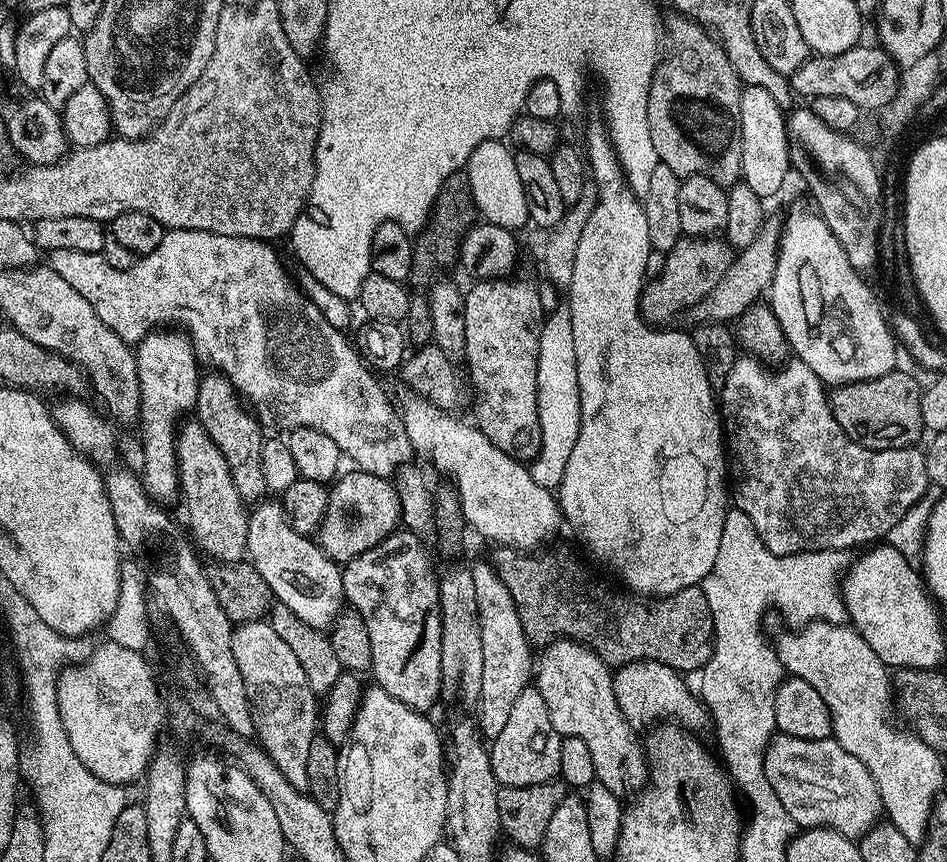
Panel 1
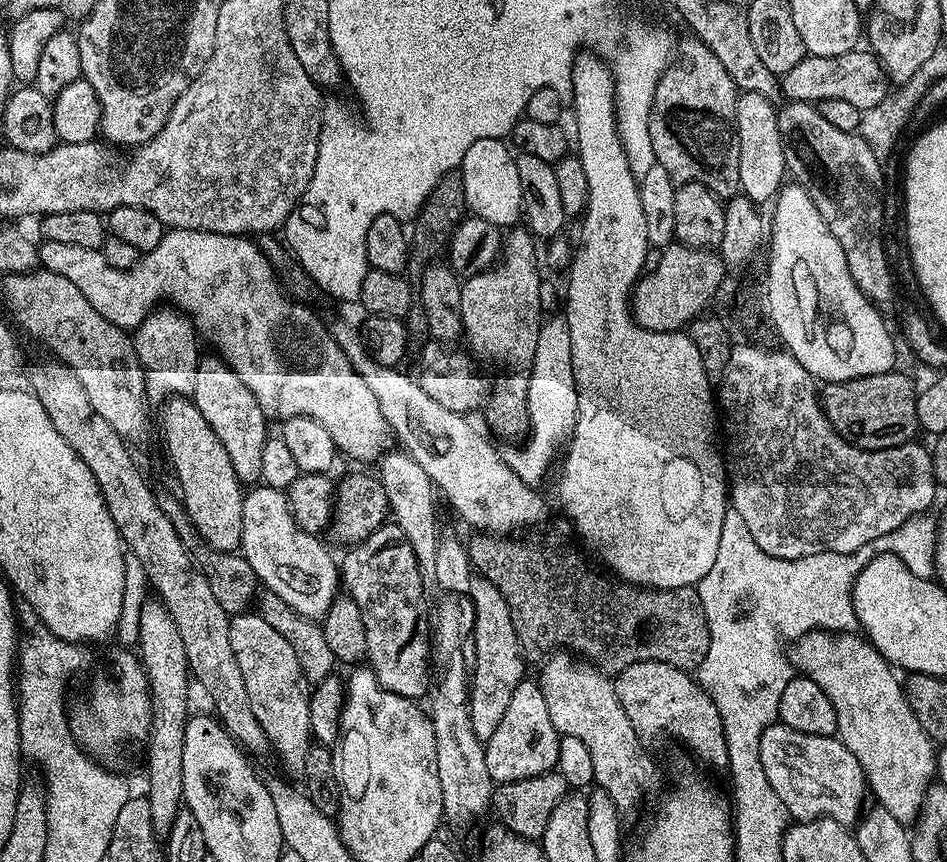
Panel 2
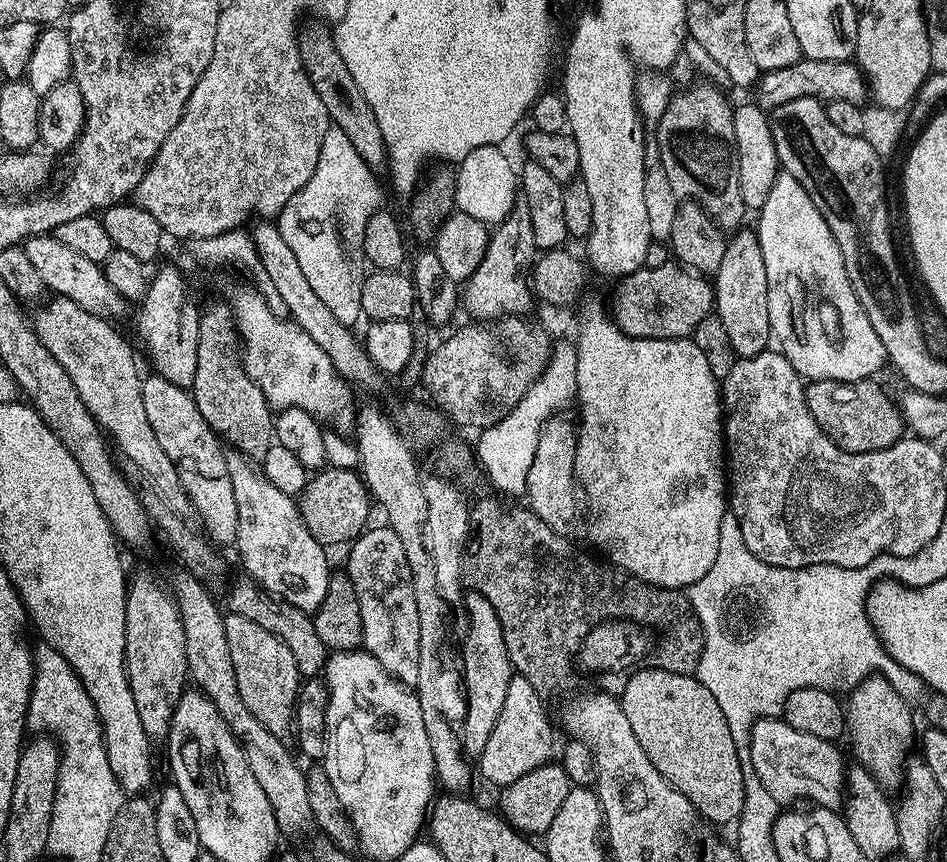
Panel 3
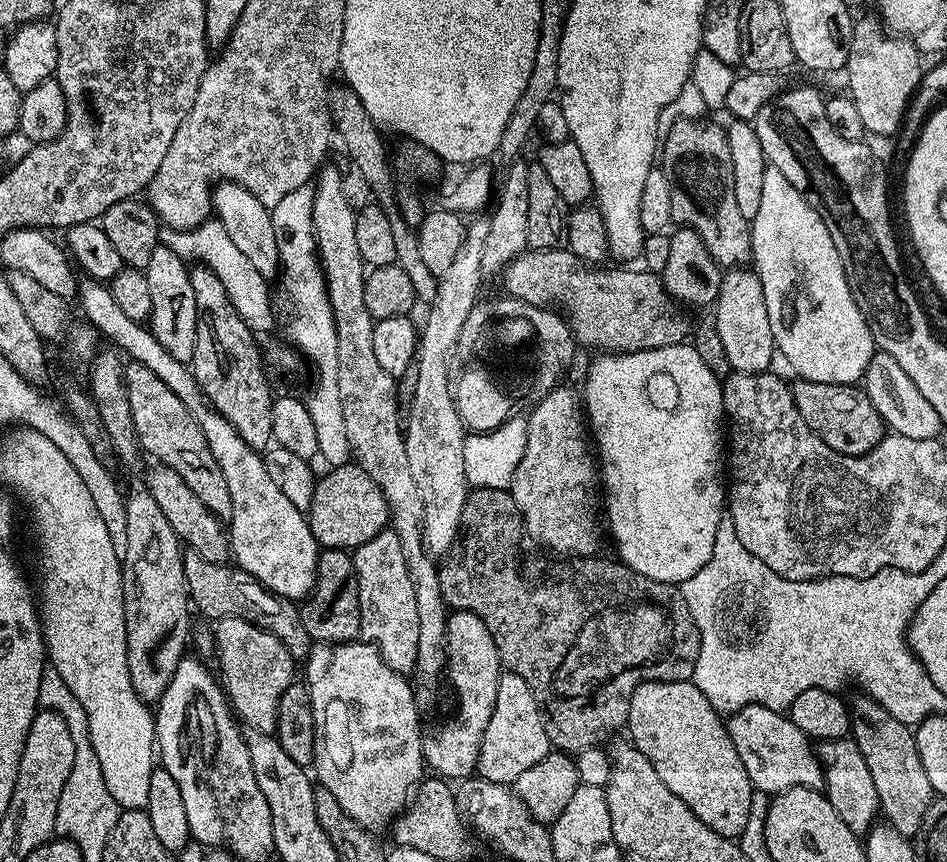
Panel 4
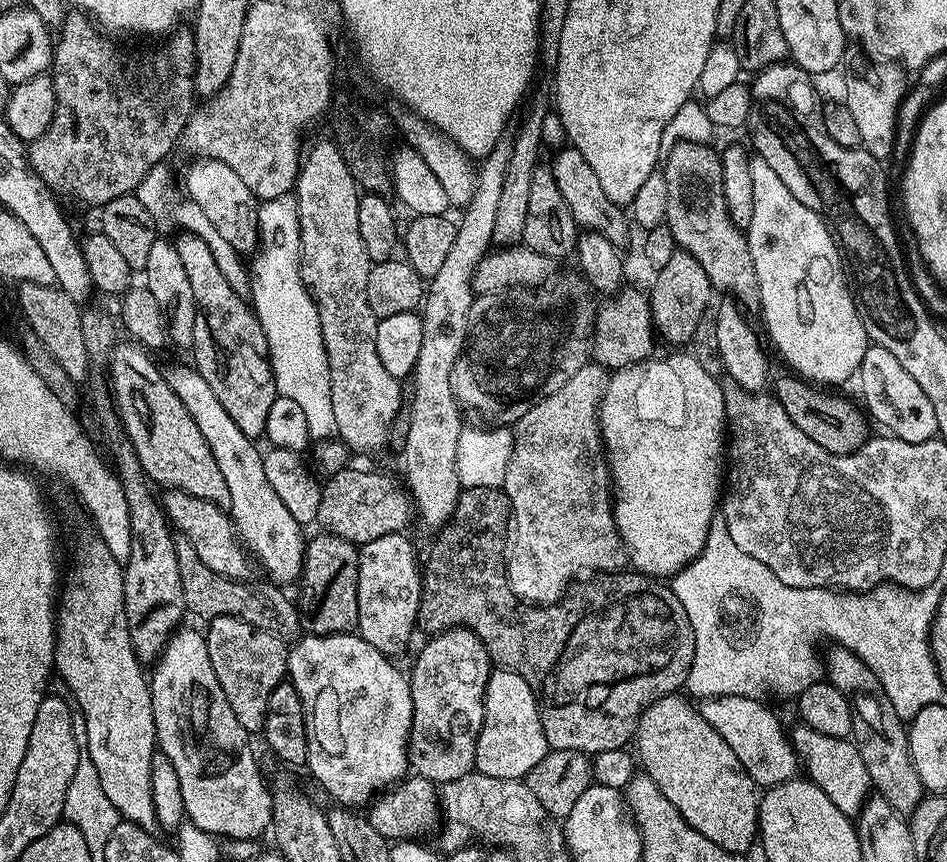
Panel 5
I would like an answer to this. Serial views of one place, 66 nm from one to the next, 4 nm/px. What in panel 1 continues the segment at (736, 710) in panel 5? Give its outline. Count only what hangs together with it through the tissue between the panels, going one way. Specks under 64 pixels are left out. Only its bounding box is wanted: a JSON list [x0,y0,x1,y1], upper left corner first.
[766,734,877,838]

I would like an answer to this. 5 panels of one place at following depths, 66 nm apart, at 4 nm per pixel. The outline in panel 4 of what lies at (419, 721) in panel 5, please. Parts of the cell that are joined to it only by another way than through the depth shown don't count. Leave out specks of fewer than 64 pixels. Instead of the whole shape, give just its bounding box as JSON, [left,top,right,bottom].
[423,611,502,782]

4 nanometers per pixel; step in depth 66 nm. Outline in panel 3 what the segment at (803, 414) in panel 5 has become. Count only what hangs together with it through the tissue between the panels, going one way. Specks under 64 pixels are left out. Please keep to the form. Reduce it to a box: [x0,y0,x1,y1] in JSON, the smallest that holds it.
[804,378,906,452]

